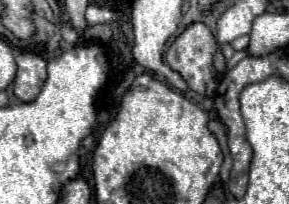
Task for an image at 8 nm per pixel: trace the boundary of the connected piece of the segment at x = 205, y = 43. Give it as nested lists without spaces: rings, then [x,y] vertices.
[[[196,22],[168,48],[166,62],[184,78],[190,90],[200,96],[212,96],[216,90],[216,70],[212,64],[216,48],[212,32],[202,22]]]

